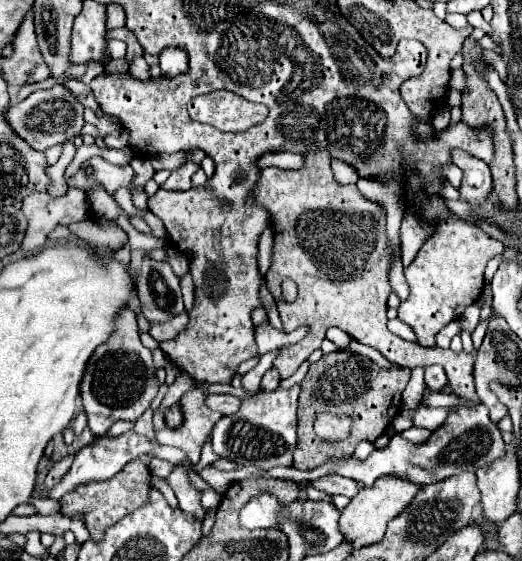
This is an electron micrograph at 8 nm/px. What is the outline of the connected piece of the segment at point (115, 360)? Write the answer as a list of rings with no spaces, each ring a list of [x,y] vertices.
[[[125,310],[117,318],[115,336],[97,348],[83,376],[81,398],[93,434],[105,434],[105,430],[109,430],[117,420],[135,422],[151,406],[153,398],[159,392],[159,380],[155,372],[157,370],[153,366],[151,350],[147,350],[139,340],[137,316],[133,310]]]

